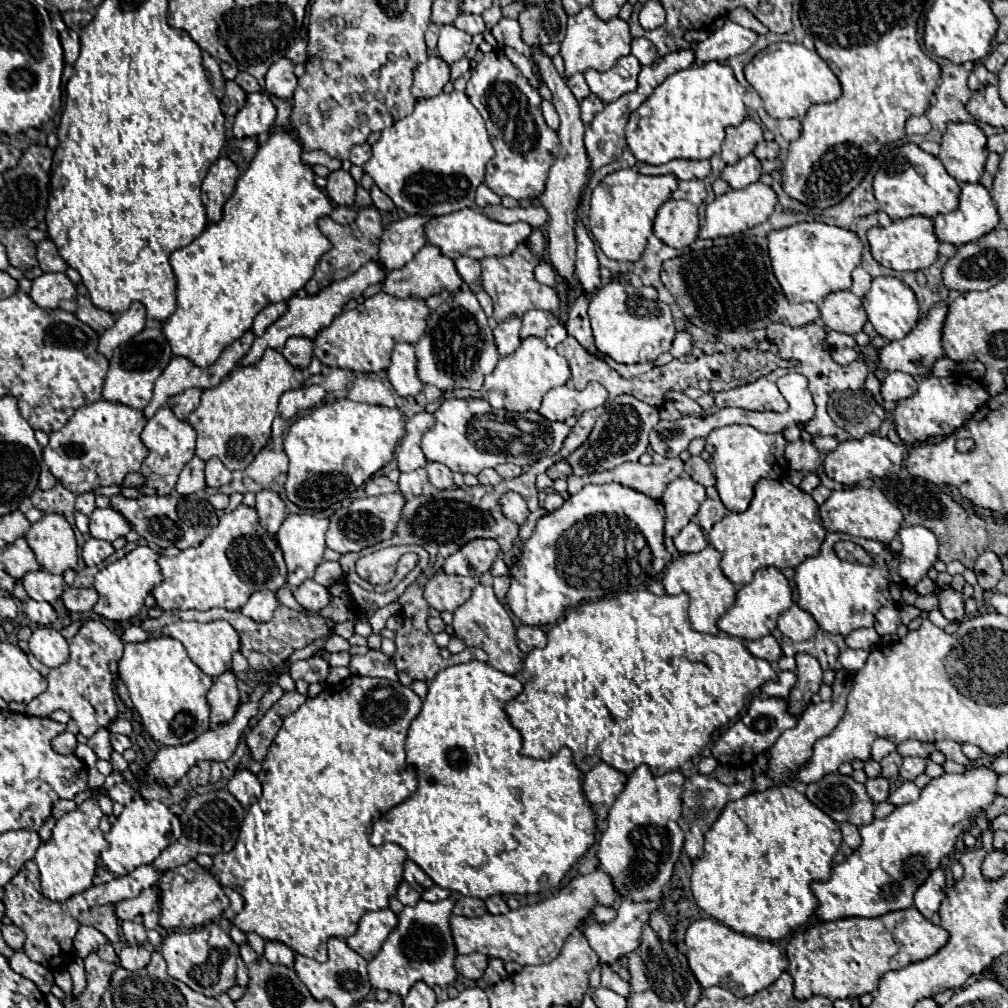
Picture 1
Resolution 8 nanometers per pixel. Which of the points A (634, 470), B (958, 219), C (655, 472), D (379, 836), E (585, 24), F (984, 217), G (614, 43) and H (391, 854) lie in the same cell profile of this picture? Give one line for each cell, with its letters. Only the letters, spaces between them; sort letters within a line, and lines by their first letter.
A C
B F
D
E G
H

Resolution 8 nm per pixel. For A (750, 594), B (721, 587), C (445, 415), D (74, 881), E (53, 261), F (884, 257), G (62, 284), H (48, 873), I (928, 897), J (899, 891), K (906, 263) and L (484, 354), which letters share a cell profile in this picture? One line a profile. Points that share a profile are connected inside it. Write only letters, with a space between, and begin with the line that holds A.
A
B
C
D H
E
F K
G
I
J
L

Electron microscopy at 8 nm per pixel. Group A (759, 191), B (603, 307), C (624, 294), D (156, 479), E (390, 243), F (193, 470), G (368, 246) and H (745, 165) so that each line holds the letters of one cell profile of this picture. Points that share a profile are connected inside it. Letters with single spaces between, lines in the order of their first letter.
A
B C
D
E
F
G
H

